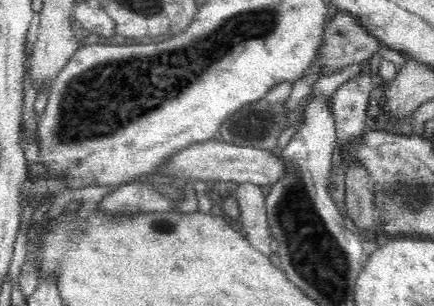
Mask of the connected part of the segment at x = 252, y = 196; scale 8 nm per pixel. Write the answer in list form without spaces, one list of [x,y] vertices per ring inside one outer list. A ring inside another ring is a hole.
[[[244,183],[239,185],[236,193],[241,218],[239,223],[245,228],[246,239],[265,256],[272,253],[267,209],[265,209],[266,196],[261,192],[259,185]]]

